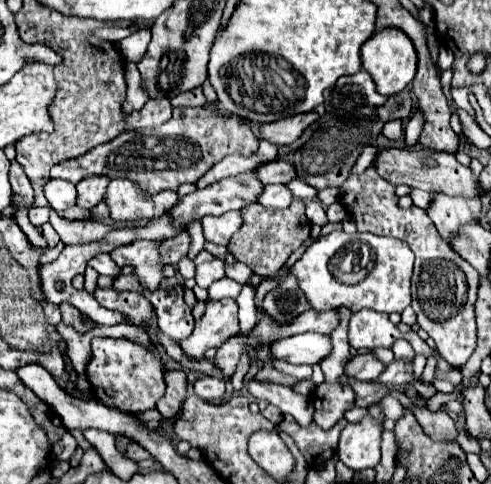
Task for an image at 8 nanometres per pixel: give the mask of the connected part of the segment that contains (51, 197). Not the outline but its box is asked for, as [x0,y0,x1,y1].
[45,180,77,212]

